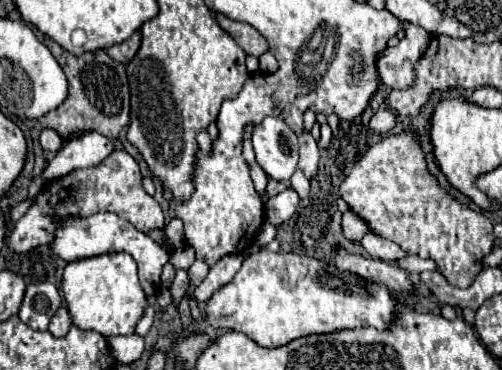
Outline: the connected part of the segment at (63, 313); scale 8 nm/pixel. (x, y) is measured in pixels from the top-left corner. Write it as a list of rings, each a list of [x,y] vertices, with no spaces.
[[[59,308],[57,310],[57,314],[51,318],[51,322],[49,322],[49,332],[53,334],[53,336],[57,336],[57,338],[61,338],[61,336],[65,336],[67,332],[69,332],[69,328],[71,328],[71,316],[69,316],[69,312],[67,312],[67,308]]]

